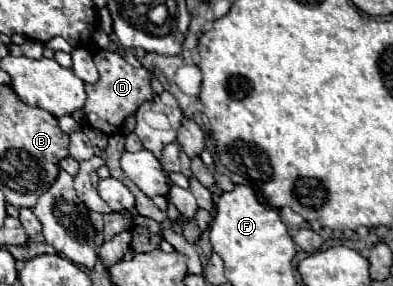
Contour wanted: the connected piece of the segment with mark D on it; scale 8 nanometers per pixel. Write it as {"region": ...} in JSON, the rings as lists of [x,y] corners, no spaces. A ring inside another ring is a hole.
{"region":[[[97,51],[95,65],[99,69],[99,81],[95,85],[85,85],[87,99],[83,105],[83,113],[91,127],[99,129],[105,135],[113,135],[117,133],[127,115],[133,115],[143,101],[153,97],[149,71],[145,67],[135,69],[119,53],[109,53],[109,51]]]}

